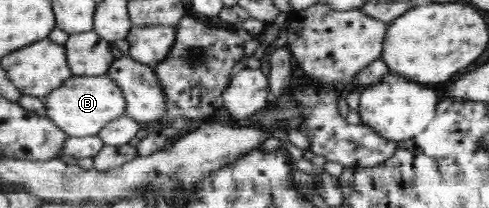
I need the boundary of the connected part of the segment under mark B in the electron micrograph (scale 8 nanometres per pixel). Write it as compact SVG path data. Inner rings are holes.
M107 74L71 76L60 88L44 97L45 116L70 137L99 135L99 132L119 116L124 116L124 92Z

